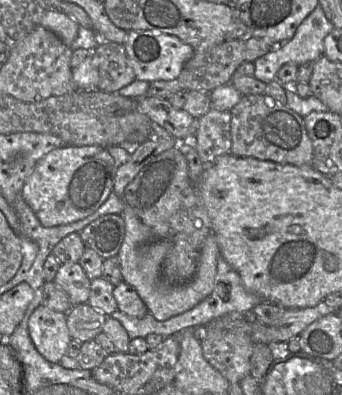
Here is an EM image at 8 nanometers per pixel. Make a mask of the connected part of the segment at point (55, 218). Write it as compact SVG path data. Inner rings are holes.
M62 145L36 162L22 188L22 198L44 227L81 220L108 199L116 172L129 156L130 152L123 146Z

